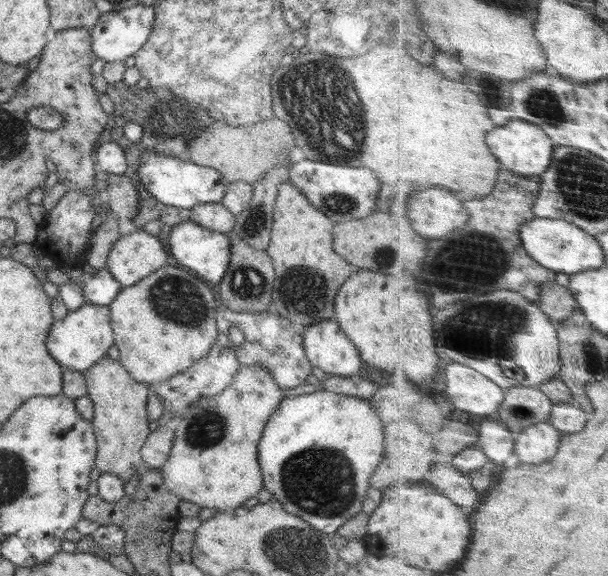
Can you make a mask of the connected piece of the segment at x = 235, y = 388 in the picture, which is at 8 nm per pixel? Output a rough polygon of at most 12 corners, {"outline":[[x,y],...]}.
{"outline":[[262,365],[174,424],[158,469],[219,512],[263,487],[258,441],[284,398]]}

